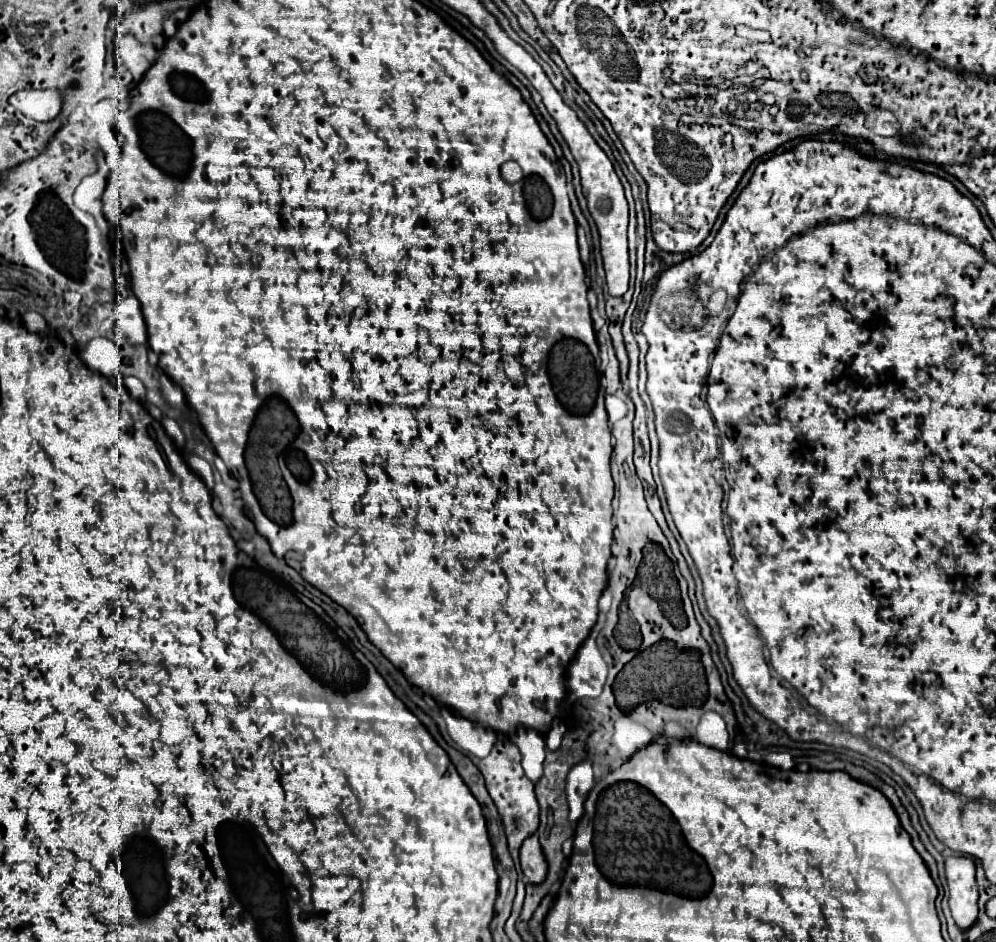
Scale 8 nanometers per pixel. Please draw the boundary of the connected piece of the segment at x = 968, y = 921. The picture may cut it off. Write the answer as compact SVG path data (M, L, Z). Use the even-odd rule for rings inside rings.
M947 858L945 876L949 884L949 908L953 920L961 926L973 926L977 920L977 884L975 884L975 864L971 858Z

